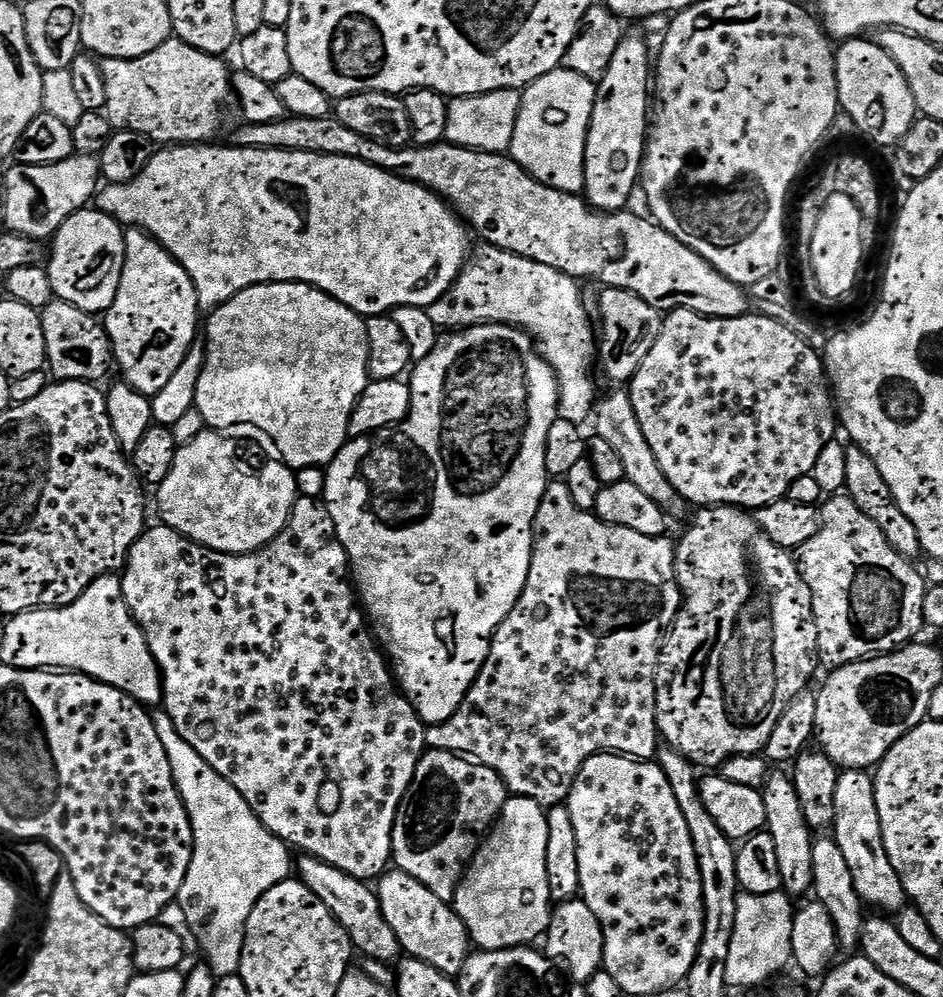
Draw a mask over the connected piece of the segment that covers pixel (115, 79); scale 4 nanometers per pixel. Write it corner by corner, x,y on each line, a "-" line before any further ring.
175,38
162,42
162,46
158,46
158,50
150,50
150,54
142,54
142,58
104,60
100,64
106,88
103,111
113,129
146,134
160,146
207,144
215,141
224,124
224,103
228,96
230,100
233,95
232,72
224,62
219,56
206,54

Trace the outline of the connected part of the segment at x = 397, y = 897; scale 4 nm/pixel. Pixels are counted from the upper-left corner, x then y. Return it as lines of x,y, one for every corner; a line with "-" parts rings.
399,870
385,871
374,891
386,922
390,922
390,930
398,934
401,949
411,959
426,962
442,974
459,977
470,955
470,937
455,907
438,898
438,894
430,894
422,882

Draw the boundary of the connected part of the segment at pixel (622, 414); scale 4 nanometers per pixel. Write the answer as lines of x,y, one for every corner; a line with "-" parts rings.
612,390
608,397
601,399
594,409
596,432
612,447
614,455
620,459
624,467
623,479
634,482
634,486
642,489
653,502
658,502
669,513
675,514
686,508
685,501
677,496
674,486
670,486
670,478
662,474
662,466
658,466
658,458
654,458
654,450
650,450
650,442
646,442
646,434
642,434
642,426
638,422
638,414
634,412
634,402
630,402
627,391

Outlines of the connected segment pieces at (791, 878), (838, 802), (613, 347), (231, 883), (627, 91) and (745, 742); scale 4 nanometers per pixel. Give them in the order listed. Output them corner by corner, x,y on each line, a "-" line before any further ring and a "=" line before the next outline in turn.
776,770
769,775
763,786
766,802
766,831
774,838
774,847
778,854
778,871
782,873
782,888
789,896
807,897
812,892
814,878
814,830
806,822
806,814
802,814
802,802
798,800
798,790
794,786
791,775
=
864,770
841,771
834,808
834,839
850,866
854,890
858,890
861,900
869,909
879,910
884,914
900,913
906,907
906,897
902,878
898,878
898,870
894,870
890,854
886,854
886,842
882,842
882,822
878,818
875,779
=
604,288
600,296
600,314
604,318
604,332
602,328
602,341
598,346
598,358
603,364
604,370
609,378
613,380
613,385
627,385
638,374
642,362
646,362
646,356
650,350
654,350
654,342
658,342
660,325
662,323
662,313
654,306
650,306
642,298
638,298
634,293
627,292
621,288
=
163,710
157,712
154,719
158,738
162,738
162,746
166,746
174,782
178,786
180,797
192,823
192,861
190,866
182,872
178,908
184,911
184,920
188,923
193,938
200,943
205,956
203,959
208,967
216,973
217,977
234,976
240,971
244,931
246,922
250,918
250,910
254,910
258,898
262,898
266,890
278,886
283,880
293,875
294,856
291,856
293,853
289,845
277,838
256,817
254,810
250,810
246,798
242,798
242,794
238,794
238,790
234,790
234,786
230,786
226,778
216,773
208,765
206,758
202,758
202,754
198,754
198,750
194,750
194,746
190,746
186,738
182,738
182,734
178,734
167,712
=
626,34
610,58
610,70
596,84
594,114
590,114
590,126
586,134
584,151
583,197
597,212
623,212
629,207
632,195
637,195
640,184
640,167
644,164
644,150
648,147
650,108
648,112
648,88
654,84
654,56
648,53
648,44
640,36
=
704,506
692,520
692,525
684,532
684,537
676,544
676,579
684,597
676,622
672,625
660,649
660,665
656,667
656,731
659,739
667,747
680,752
700,770
719,769
726,761
736,756
754,756
763,753
766,742
770,742
770,734
774,734
774,726
778,726
778,718
786,714
796,697
809,687
812,675
818,669
818,626
814,618
812,591
800,573
799,563
789,549
770,542
770,538
762,530
762,526
751,511
743,508
727,506

